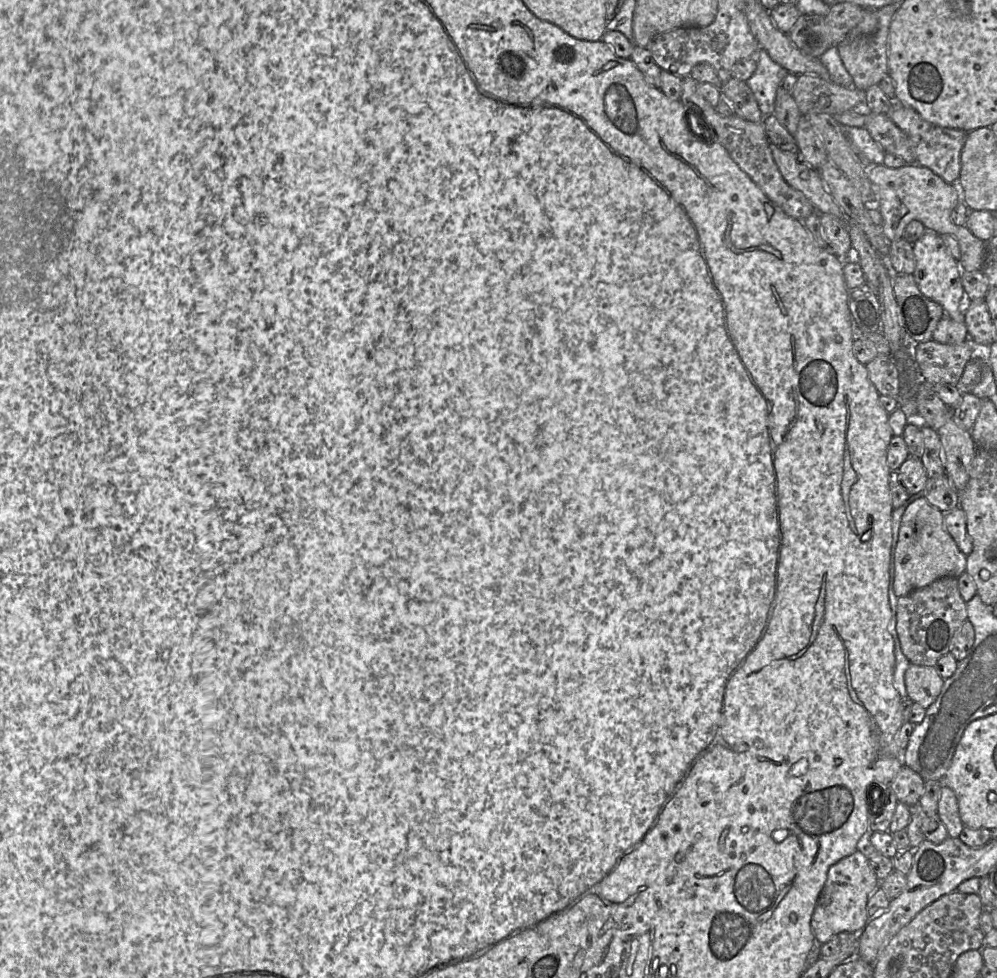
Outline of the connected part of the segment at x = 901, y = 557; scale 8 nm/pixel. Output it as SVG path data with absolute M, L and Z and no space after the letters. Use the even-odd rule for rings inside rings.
M926 498L913 501L903 513L894 556L894 593L904 597L943 577L958 578L966 572L966 559L946 530L944 513Z

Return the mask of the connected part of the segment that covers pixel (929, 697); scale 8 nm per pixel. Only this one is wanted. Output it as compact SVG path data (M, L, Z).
M911 664L904 674L907 697L927 709L939 695L944 679L934 666Z

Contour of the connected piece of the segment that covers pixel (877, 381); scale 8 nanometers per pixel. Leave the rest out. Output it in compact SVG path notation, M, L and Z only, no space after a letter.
M877 355L865 366L871 383L880 395L898 398L901 392L901 373L892 357Z

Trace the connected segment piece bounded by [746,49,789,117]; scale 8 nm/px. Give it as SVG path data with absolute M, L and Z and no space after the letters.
M759 50L757 68L746 82L764 117L774 114L778 88L788 73L788 70L770 58L766 50Z

